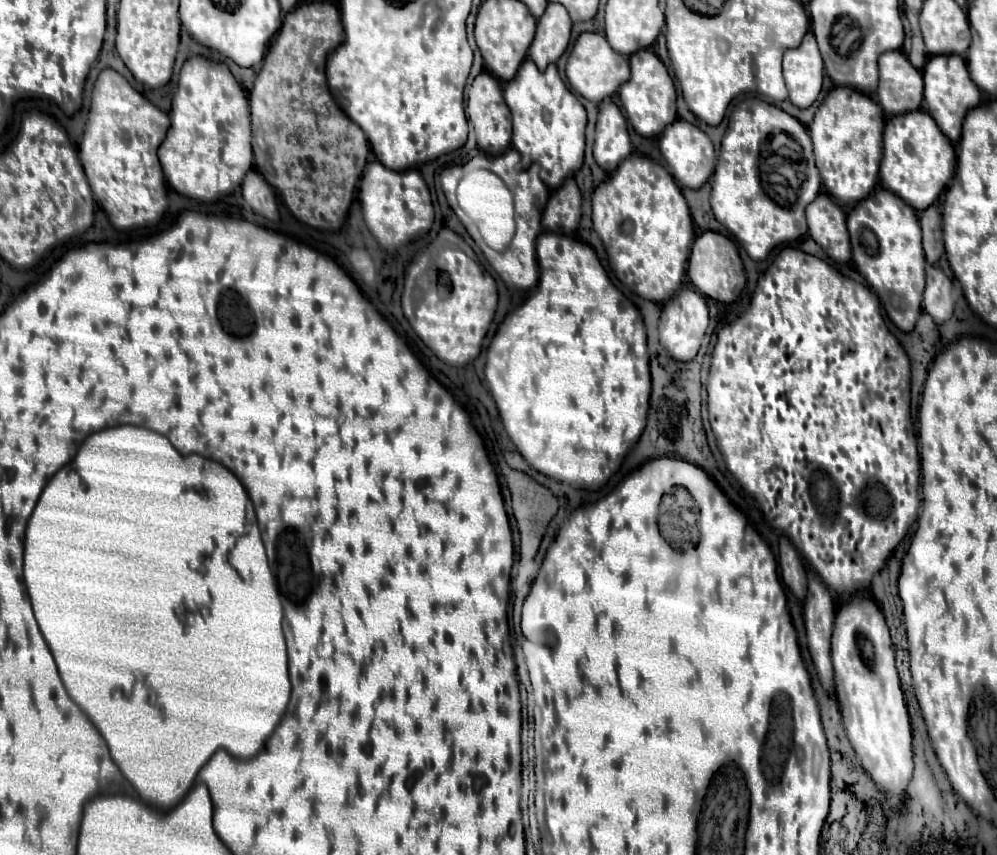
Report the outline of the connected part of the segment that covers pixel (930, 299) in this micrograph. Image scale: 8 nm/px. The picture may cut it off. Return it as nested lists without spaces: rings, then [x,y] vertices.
[[[927,265],[925,271],[927,285],[923,293],[923,309],[935,319],[935,323],[945,323],[953,315],[951,281],[937,265]]]

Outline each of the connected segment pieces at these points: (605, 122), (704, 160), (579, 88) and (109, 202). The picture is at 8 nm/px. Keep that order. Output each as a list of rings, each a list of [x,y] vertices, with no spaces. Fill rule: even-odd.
[[[605,99],[599,103],[593,157],[601,169],[611,173],[629,153],[631,141],[627,133],[627,121],[615,103]]]
[[[675,119],[673,123],[669,123],[659,135],[659,147],[669,165],[671,175],[675,177],[679,185],[699,189],[711,177],[713,167],[715,167],[715,149],[713,149],[711,139],[693,123],[685,119]]]
[[[581,33],[573,45],[573,51],[567,59],[565,75],[573,91],[581,93],[585,99],[599,103],[605,97],[611,97],[621,83],[629,79],[629,57],[611,49],[607,39],[599,33]]]
[[[105,67],[95,85],[89,107],[79,159],[89,179],[95,201],[107,211],[117,229],[135,229],[157,223],[167,209],[165,179],[157,159],[157,147],[171,127],[169,115],[157,109],[147,97],[111,67]]]

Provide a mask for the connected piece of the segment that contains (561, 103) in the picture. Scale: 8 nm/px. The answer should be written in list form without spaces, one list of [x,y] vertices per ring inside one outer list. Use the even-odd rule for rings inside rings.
[[[525,59],[517,75],[505,83],[505,101],[513,119],[513,147],[521,155],[521,165],[541,165],[541,179],[551,187],[559,187],[583,163],[585,151],[585,107],[561,81],[557,67],[551,63],[543,73],[531,59]],[[549,115],[549,121],[545,119]]]

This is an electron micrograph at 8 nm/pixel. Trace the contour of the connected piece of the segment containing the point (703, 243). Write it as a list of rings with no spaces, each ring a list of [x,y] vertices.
[[[705,231],[695,239],[689,257],[687,275],[703,295],[721,303],[733,303],[745,287],[745,271],[739,257],[739,249],[729,237],[717,231]]]

